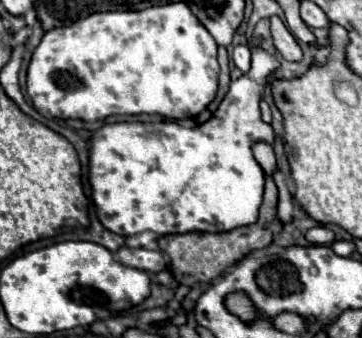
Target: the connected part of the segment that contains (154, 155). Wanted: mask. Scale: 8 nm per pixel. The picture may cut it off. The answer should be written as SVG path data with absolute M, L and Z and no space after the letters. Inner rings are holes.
M251 48L251 70L231 82L231 92L223 98L209 122L185 128L177 122L123 122L105 124L89 142L89 182L93 188L93 202L101 224L119 234L135 236L141 232L185 234L185 232L227 232L239 226L257 222L257 210L263 200L265 172L253 158L251 146L255 142L273 142L273 128L261 120L259 102L267 78L279 68L279 60L267 50Z

